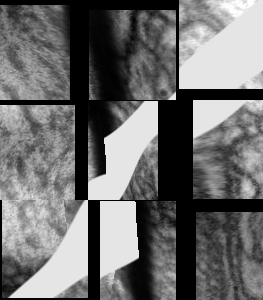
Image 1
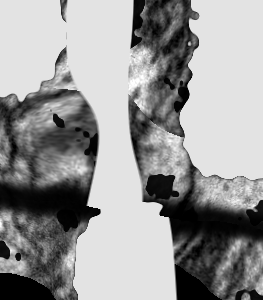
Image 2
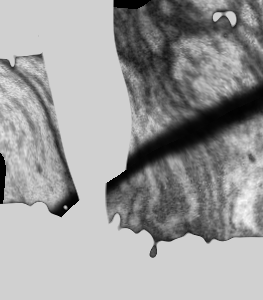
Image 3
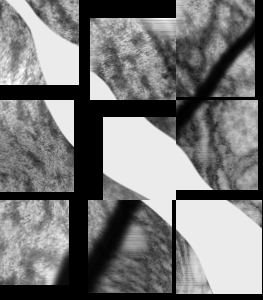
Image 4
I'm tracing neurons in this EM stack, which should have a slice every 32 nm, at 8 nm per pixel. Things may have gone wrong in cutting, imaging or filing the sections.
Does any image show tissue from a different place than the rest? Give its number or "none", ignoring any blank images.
none

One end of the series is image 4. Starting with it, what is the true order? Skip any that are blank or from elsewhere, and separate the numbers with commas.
4, 1, 2, 3

